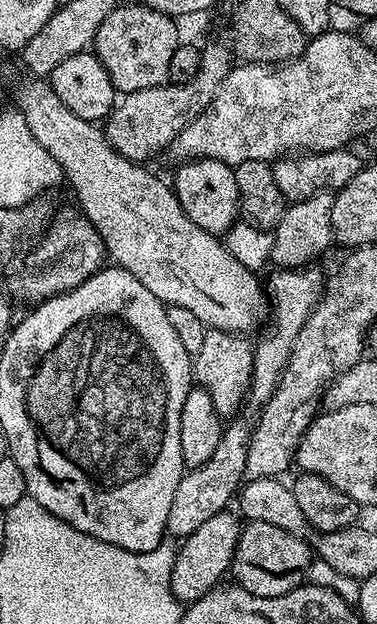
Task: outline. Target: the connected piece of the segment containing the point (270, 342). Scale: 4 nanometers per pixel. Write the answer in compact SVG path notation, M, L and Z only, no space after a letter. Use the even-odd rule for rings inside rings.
M305 265L299 269L276 269L273 275L266 279L266 294L270 300L270 318L263 328L264 336L260 340L255 340L254 350L252 353L252 388L248 391L247 402L253 403L256 409L263 407L264 402L271 397L282 373L288 364L288 358L294 345L294 337L298 337L298 329L306 325L306 317L315 309L316 302L324 293L326 275L316 268L316 265Z

